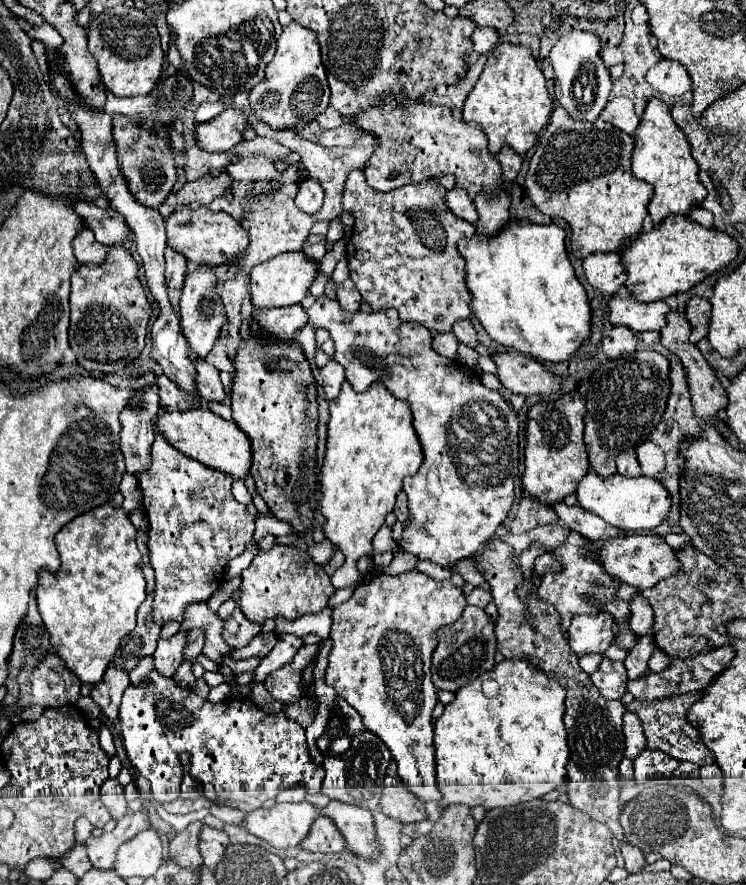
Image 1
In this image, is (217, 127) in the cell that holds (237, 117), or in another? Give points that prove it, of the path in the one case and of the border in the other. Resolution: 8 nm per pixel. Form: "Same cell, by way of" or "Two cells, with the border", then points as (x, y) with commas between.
Same cell, by way of (226, 117)

